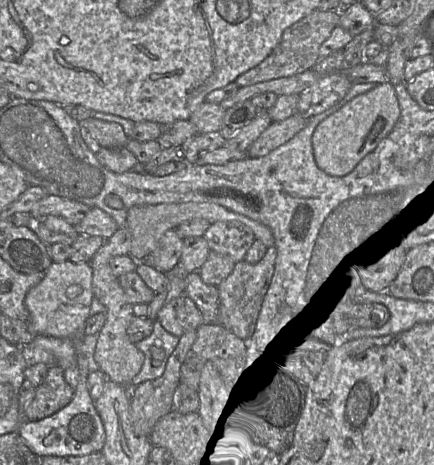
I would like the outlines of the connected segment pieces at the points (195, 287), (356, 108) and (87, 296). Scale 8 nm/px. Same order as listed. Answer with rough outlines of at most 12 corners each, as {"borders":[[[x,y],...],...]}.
{"borders":[[[198,271],[185,277],[185,291],[203,321],[217,323],[217,286],[203,282]],[[390,81],[315,129],[317,166],[349,174],[399,117]],[[53,262],[25,297],[35,336],[84,336],[90,263]]]}

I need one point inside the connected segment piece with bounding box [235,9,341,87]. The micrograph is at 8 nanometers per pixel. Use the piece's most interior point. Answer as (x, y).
(298, 51)

